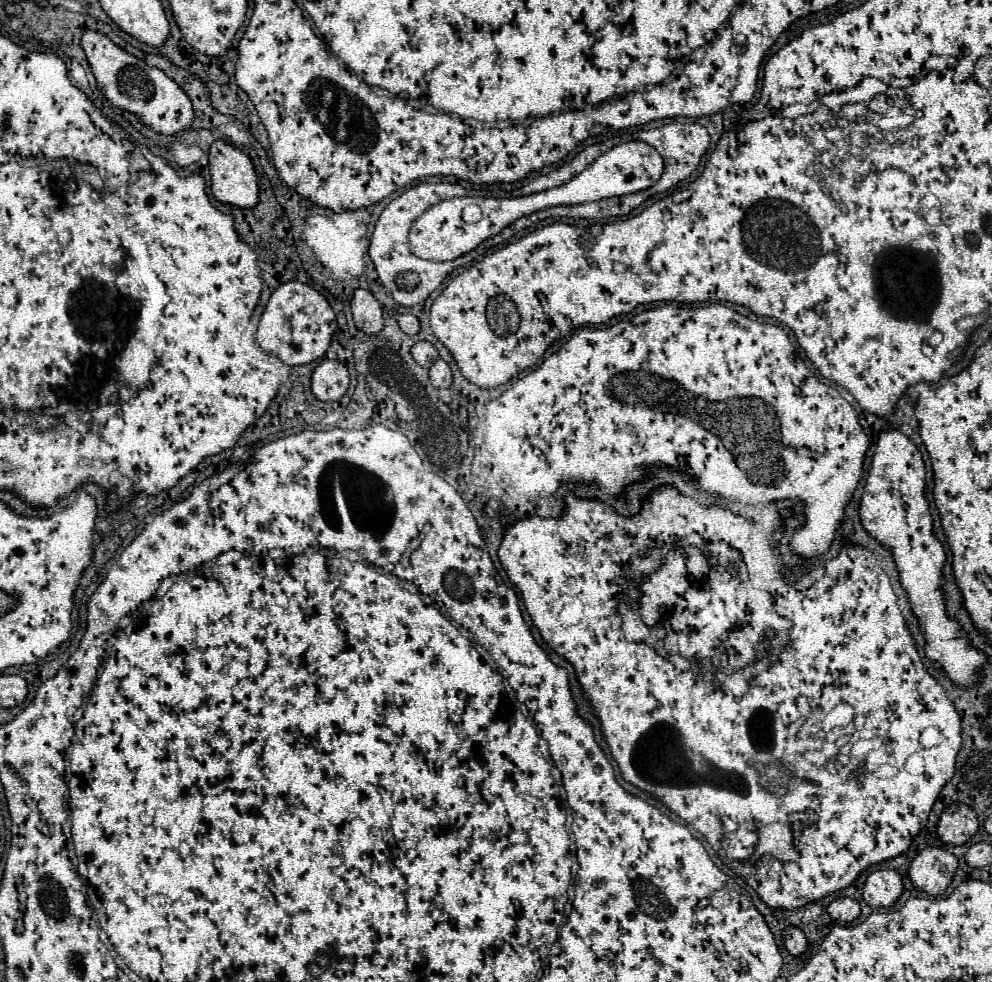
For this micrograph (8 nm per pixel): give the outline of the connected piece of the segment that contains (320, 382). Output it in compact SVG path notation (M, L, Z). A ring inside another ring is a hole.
M322 360L312 374L312 392L318 400L340 400L348 390L348 368L338 360Z

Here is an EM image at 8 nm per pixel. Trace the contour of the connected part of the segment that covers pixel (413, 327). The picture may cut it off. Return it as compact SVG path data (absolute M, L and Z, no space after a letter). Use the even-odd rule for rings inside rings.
M402 314L398 318L398 324L400 324L402 332L406 332L406 334L418 334L420 332L420 320L414 314Z

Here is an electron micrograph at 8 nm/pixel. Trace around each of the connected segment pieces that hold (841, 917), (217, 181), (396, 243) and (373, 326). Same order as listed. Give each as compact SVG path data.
M836 898L828 906L828 914L838 922L838 924L850 924L860 916L860 904L852 898Z
M216 140L208 150L208 158L216 200L240 208L258 204L258 178L252 158L246 152L224 140Z
M438 182L438 184L416 184L412 188L408 188L406 192L402 192L400 196L396 196L380 214L374 234L372 234L372 242L370 242L370 258L376 266L376 274L380 278L380 282L390 290L390 294L394 296L394 300L404 307L413 307L416 304L422 304L442 282L444 278L450 274L450 270L456 268L456 260L452 262L432 262L432 260L422 260L418 256L414 256L408 248L408 228L412 226L412 222L430 206L438 204L440 200L446 198L456 198L456 196L470 196L472 190L460 186L460 184L448 184L448 182Z
M358 288L354 292L354 298L350 302L354 324L358 330L366 334L378 334L382 330L382 306L380 302L372 296L370 290Z

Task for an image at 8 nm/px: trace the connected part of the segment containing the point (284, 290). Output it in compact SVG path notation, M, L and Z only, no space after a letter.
M298 280L286 282L270 296L266 310L260 318L256 340L262 350L274 352L284 364L300 366L322 358L328 350L336 330L336 314L328 300L308 284Z

